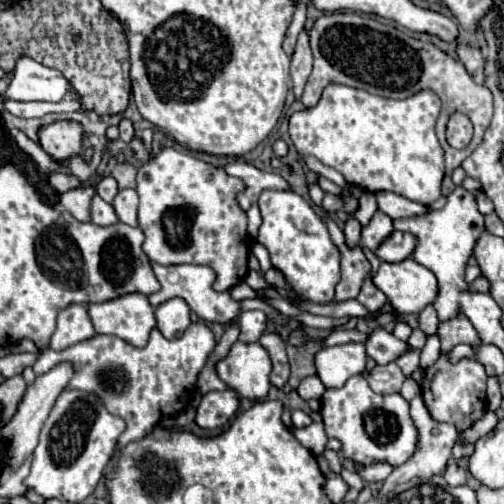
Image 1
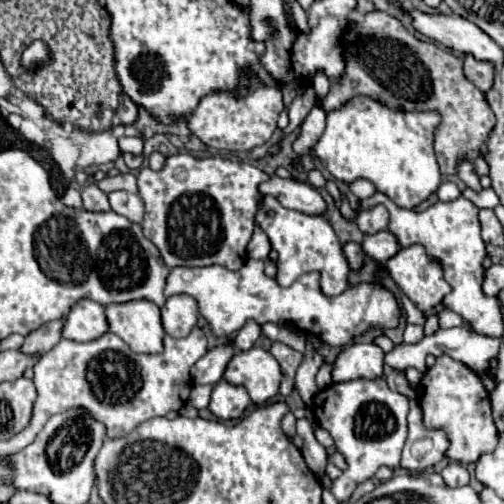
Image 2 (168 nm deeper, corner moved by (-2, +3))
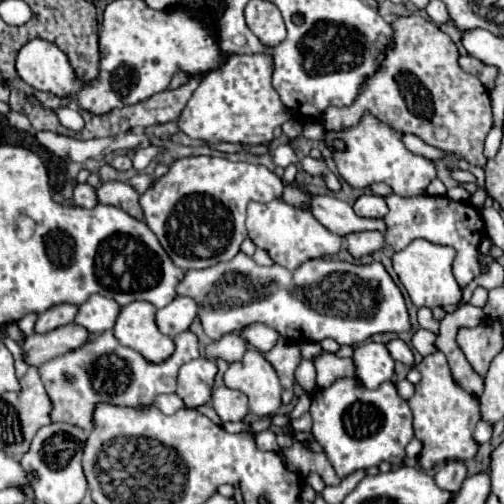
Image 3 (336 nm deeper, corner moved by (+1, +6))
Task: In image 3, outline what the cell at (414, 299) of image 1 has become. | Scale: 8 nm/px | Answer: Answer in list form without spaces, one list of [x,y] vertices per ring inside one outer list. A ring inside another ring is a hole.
[[[413,240],[405,250],[393,254],[393,268],[407,288],[411,300],[415,306],[447,306],[447,304],[459,304],[463,298],[463,290],[459,282],[453,276],[453,264],[455,260],[455,250],[451,246],[441,246],[441,244],[431,244],[427,240]]]

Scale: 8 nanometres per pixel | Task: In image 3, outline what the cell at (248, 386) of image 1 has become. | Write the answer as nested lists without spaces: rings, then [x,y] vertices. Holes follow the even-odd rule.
[[[247,350],[243,360],[229,364],[227,372],[223,374],[223,380],[225,380],[227,388],[241,390],[249,398],[249,410],[257,416],[273,416],[281,408],[281,390],[283,388],[279,384],[277,372],[275,372],[275,368],[271,368],[271,364],[267,364],[263,354],[257,350]]]

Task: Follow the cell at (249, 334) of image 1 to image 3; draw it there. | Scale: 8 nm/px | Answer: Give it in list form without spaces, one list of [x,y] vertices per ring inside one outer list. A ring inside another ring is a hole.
[[[231,332],[231,334],[223,334],[219,340],[213,340],[211,344],[207,344],[205,346],[205,356],[209,360],[221,358],[227,364],[233,364],[233,362],[239,362],[243,358],[245,350],[247,350],[245,340],[239,334]]]

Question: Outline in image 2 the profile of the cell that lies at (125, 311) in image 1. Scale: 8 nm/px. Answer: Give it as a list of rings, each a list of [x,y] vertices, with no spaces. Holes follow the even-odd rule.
[[[138,299],[126,303],[110,303],[104,307],[108,329],[122,337],[136,353],[162,351],[160,309],[152,301]]]

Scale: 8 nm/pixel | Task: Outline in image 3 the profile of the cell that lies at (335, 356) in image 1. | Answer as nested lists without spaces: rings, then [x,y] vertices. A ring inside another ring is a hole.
[[[365,342],[365,344],[357,346],[355,354],[353,354],[353,360],[355,360],[361,382],[369,390],[379,388],[379,384],[393,378],[395,360],[391,358],[385,344]]]

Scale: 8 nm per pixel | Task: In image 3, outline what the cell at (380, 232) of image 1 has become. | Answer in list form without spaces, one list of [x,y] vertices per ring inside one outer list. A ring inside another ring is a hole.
[[[361,196],[355,204],[353,204],[355,212],[359,212],[359,216],[367,216],[367,218],[383,218],[387,214],[387,204],[383,196]]]

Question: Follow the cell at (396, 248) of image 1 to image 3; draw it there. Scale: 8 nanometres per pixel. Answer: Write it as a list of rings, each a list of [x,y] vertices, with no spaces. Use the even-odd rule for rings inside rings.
[[[355,232],[345,236],[345,246],[353,258],[363,258],[381,250],[385,246],[385,236],[381,232]]]

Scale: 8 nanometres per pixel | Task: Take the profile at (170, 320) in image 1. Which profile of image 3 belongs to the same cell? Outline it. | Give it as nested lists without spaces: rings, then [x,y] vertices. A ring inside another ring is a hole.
[[[177,296],[171,304],[167,304],[165,308],[157,310],[157,328],[167,334],[167,336],[177,336],[185,330],[189,330],[191,322],[197,316],[197,304],[195,300],[187,298],[187,296]]]

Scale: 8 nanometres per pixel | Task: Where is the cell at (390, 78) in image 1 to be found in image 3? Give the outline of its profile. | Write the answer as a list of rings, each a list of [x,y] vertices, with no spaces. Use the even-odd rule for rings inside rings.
[[[401,16],[395,20],[393,28],[395,46],[387,50],[379,72],[371,76],[351,108],[327,108],[323,116],[325,130],[341,132],[357,126],[365,114],[373,114],[379,122],[397,132],[415,134],[429,146],[461,156],[473,166],[485,166],[483,144],[493,128],[489,90],[477,76],[461,70],[457,46],[431,20]]]

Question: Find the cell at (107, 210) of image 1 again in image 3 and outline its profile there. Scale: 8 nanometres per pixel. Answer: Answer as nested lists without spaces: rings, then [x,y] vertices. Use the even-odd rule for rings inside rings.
[[[77,184],[73,190],[73,204],[81,208],[93,208],[97,204],[95,188],[91,188],[89,184]]]

